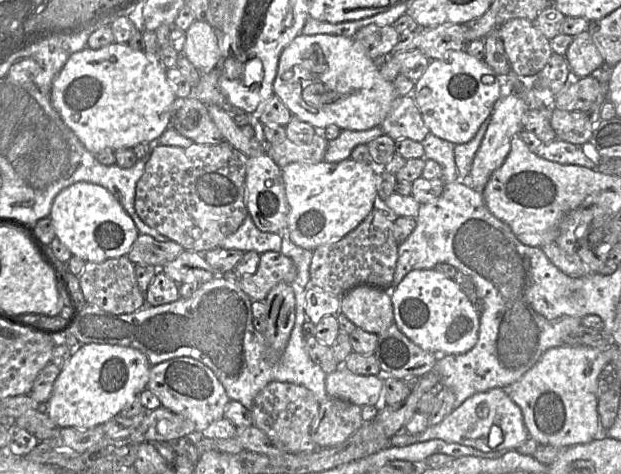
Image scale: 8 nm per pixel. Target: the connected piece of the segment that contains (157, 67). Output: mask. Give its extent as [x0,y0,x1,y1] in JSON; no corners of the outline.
[51,42,177,154]

